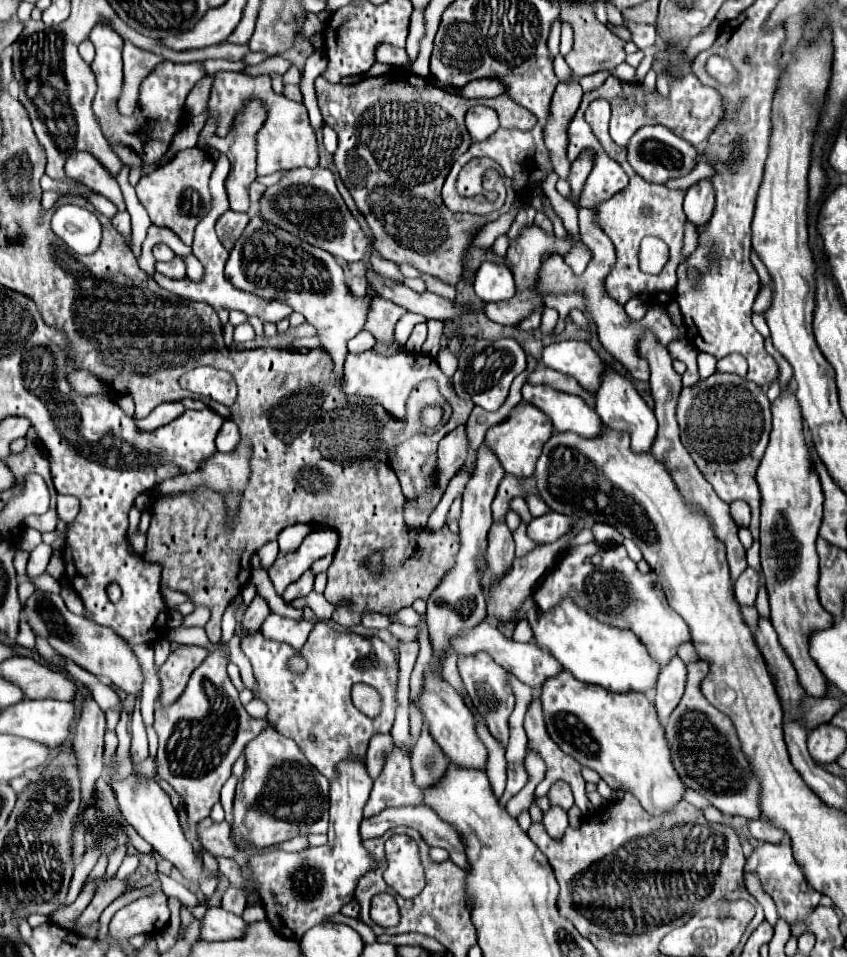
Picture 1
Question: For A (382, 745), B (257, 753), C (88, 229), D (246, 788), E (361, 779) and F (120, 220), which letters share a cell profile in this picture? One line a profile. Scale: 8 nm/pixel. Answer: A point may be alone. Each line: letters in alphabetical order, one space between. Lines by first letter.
A
B D
C
E
F

